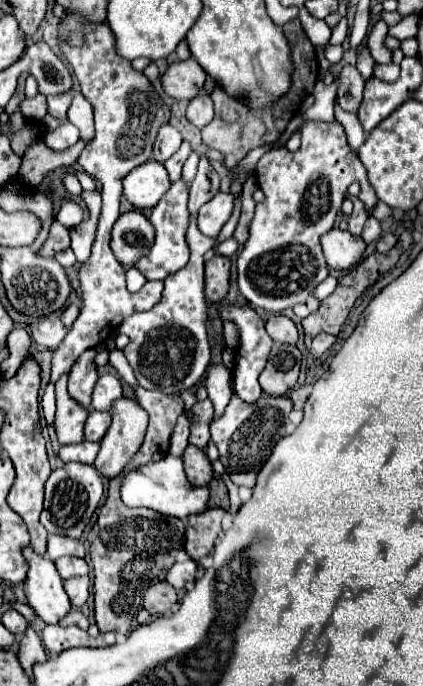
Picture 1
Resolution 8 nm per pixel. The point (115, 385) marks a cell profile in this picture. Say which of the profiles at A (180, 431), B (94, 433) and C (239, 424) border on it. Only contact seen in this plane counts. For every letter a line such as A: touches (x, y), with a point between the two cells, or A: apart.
A: apart
B: touches (99, 410)
C: apart

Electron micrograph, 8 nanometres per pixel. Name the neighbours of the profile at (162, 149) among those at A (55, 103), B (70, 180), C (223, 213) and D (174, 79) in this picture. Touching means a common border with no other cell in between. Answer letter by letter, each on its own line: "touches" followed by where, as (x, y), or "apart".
A: apart
B: apart
C: apart
D: apart

